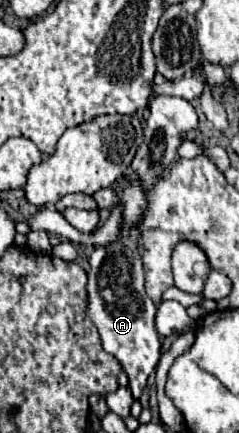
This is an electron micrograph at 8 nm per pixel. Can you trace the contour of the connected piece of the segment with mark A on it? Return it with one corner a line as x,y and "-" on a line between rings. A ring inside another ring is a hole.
124,228
124,240
108,248
96,248
90,256
88,272
88,316
96,324
102,346
116,356
130,380
134,400
140,398
148,376
160,360
160,336
154,324
156,304
146,296
140,252
136,248
136,228

